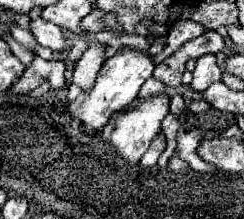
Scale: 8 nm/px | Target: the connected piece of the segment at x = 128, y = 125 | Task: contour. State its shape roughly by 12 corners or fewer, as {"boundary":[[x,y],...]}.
{"boundary":[[155,94],[125,112],[111,134],[121,160],[137,164],[169,112]]}

